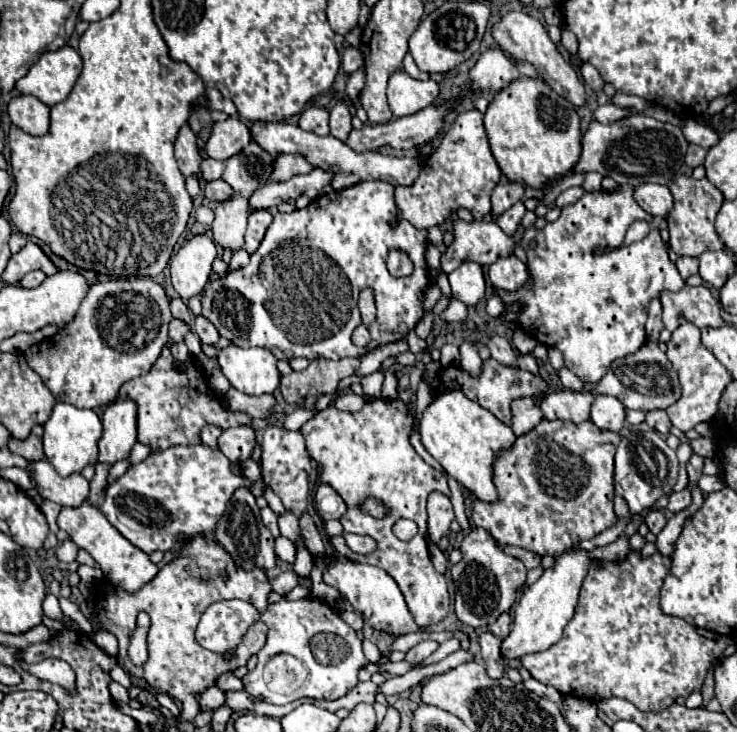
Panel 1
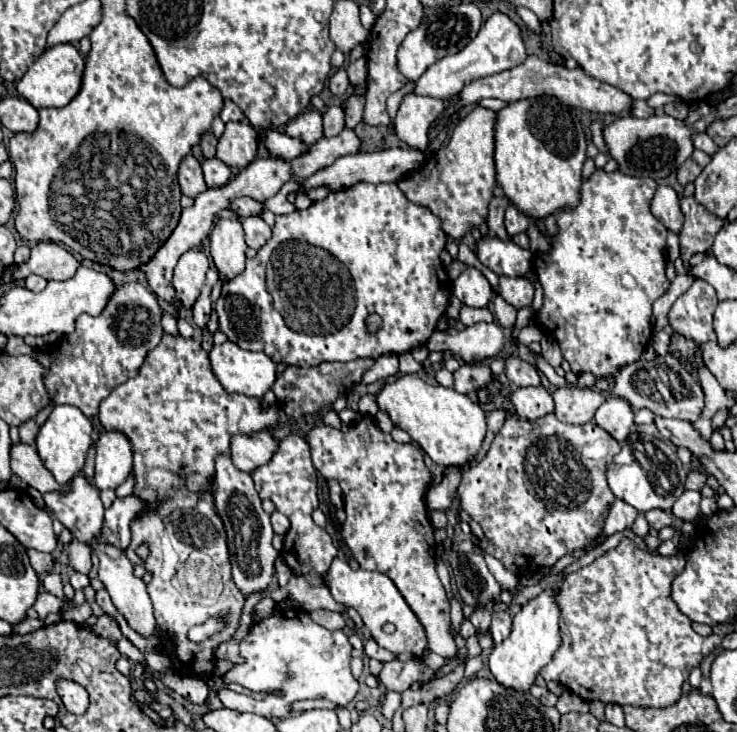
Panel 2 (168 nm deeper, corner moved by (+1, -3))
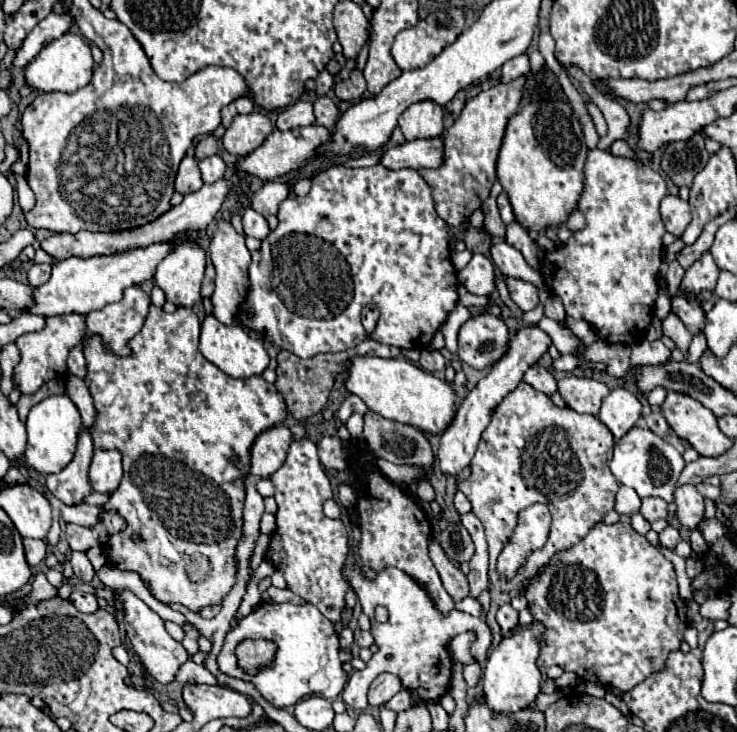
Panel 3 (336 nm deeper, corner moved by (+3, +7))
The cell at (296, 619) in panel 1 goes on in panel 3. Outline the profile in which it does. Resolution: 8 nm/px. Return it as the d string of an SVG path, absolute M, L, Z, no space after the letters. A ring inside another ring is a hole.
M264 602L264 604L260 604L254 612L250 612L246 618L242 618L240 624L238 624L234 630L230 630L230 632L226 634L226 642L224 642L224 646L222 646L220 654L218 654L218 668L220 668L220 672L224 672L224 674L228 674L228 676L232 676L232 678L240 678L240 680L250 678L250 676L244 676L242 670L238 670L238 666L236 666L236 656L234 656L236 644L238 644L240 640L244 640L244 638L268 638L268 640L272 640L272 642L278 644L274 668L272 668L272 670L262 670L262 672L260 672L258 676L254 676L252 680L246 680L246 682L252 682L254 688L260 692L260 696L262 696L264 700L268 700L268 702L270 702L272 706L276 706L276 708L294 706L298 700L302 700L302 696L312 696L312 694L320 694L320 696L324 696L324 698L334 700L336 696L342 694L342 690L344 690L344 686L346 686L346 682L348 682L348 674L342 670L342 662L340 662L340 658L338 658L338 654L340 654L340 638L338 638L338 634L336 634L336 630L334 630L334 624L332 624L328 618L324 618L324 616L318 612L318 608L312 606L312 604L294 606L294 604L288 604L288 602L284 602L284 604Z

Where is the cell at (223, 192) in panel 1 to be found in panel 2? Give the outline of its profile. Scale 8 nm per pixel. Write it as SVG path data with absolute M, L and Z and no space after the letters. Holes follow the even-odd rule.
M236 198L232 204L230 204L230 210L234 210L236 214L240 214L242 218L248 218L248 216L260 216L264 212L264 202L258 202L258 200L250 200L250 198Z

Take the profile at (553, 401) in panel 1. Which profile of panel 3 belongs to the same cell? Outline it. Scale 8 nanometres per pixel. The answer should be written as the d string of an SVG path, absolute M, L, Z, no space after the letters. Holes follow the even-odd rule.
M566 376L558 380L558 392L564 398L566 406L576 410L578 414L598 414L602 398L610 392L610 388L594 378L578 378Z

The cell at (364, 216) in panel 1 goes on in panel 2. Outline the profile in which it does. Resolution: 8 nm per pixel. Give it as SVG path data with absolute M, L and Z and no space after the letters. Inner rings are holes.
M362 182L330 192L324 200L312 202L308 210L276 216L268 244L260 248L254 258L248 258L246 270L234 278L264 280L270 300L262 294L256 302L242 302L238 300L238 294L234 296L234 280L230 280L222 286L222 296L214 304L220 318L220 330L240 348L254 352L262 350L276 364L284 362L290 366L316 366L320 362L348 362L356 358L380 358L384 354L410 352L426 344L436 330L438 320L446 314L446 300L450 302L452 296L450 278L440 262L440 250L444 250L444 246L446 234L442 232L438 216L428 208L406 200L406 194L394 182ZM370 312L378 312L384 320L382 330L376 334L370 334L364 322ZM274 314L280 314L282 324L272 324Z

